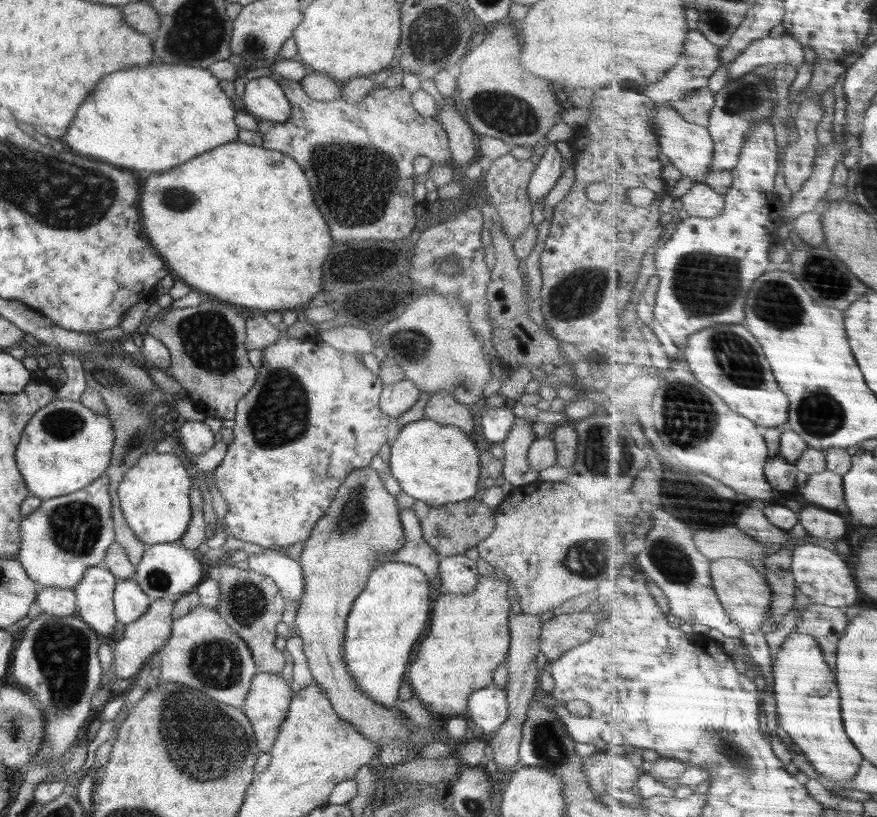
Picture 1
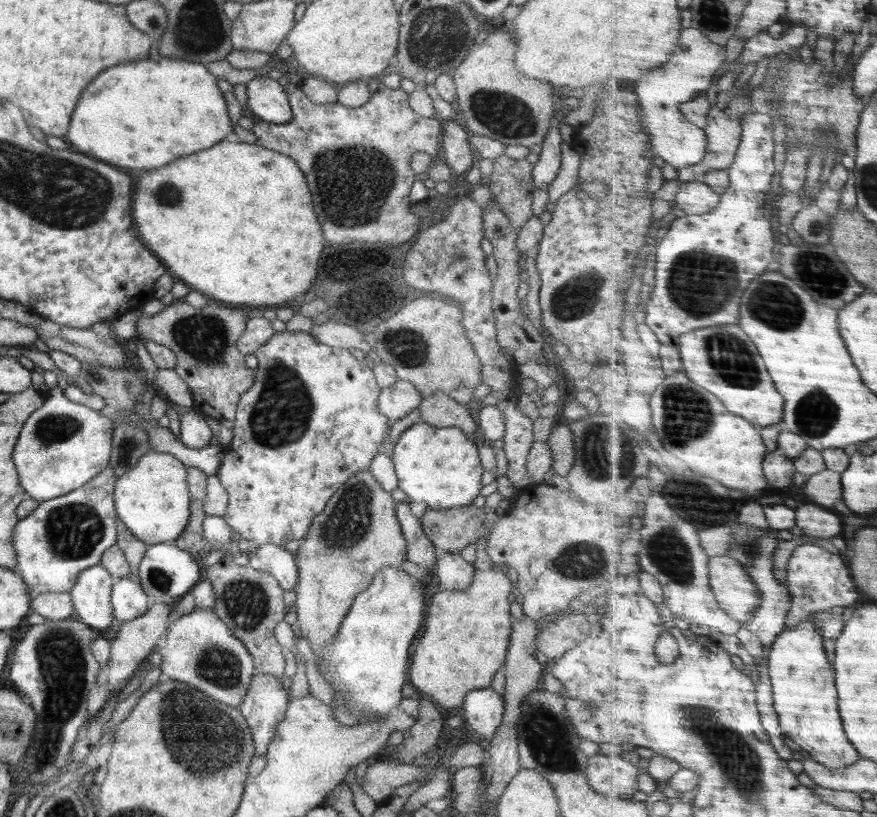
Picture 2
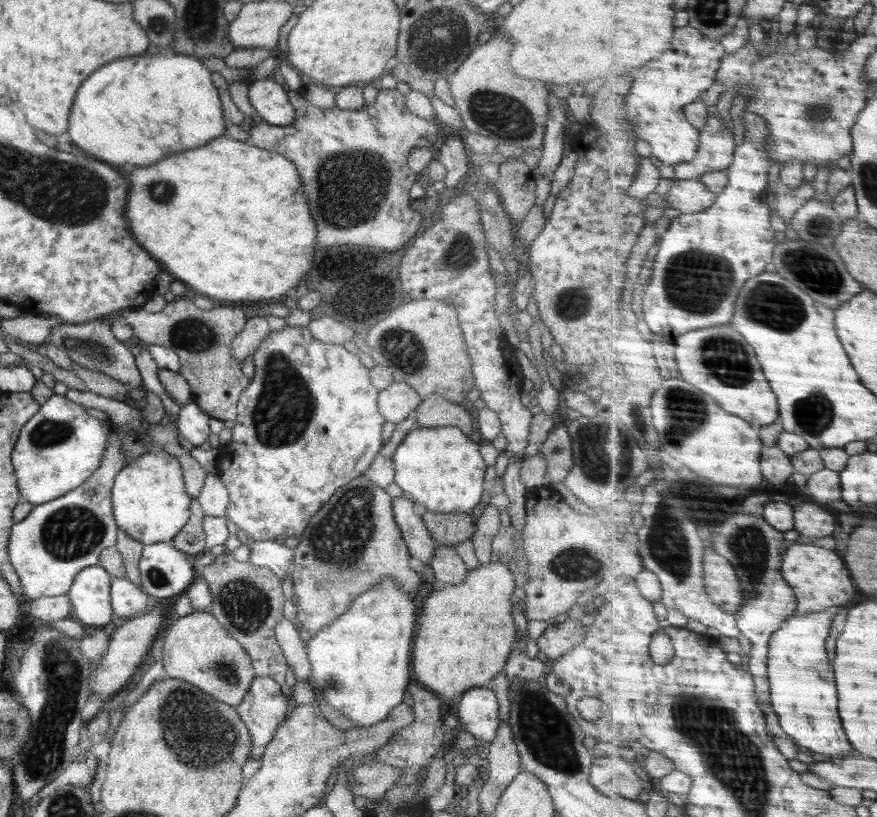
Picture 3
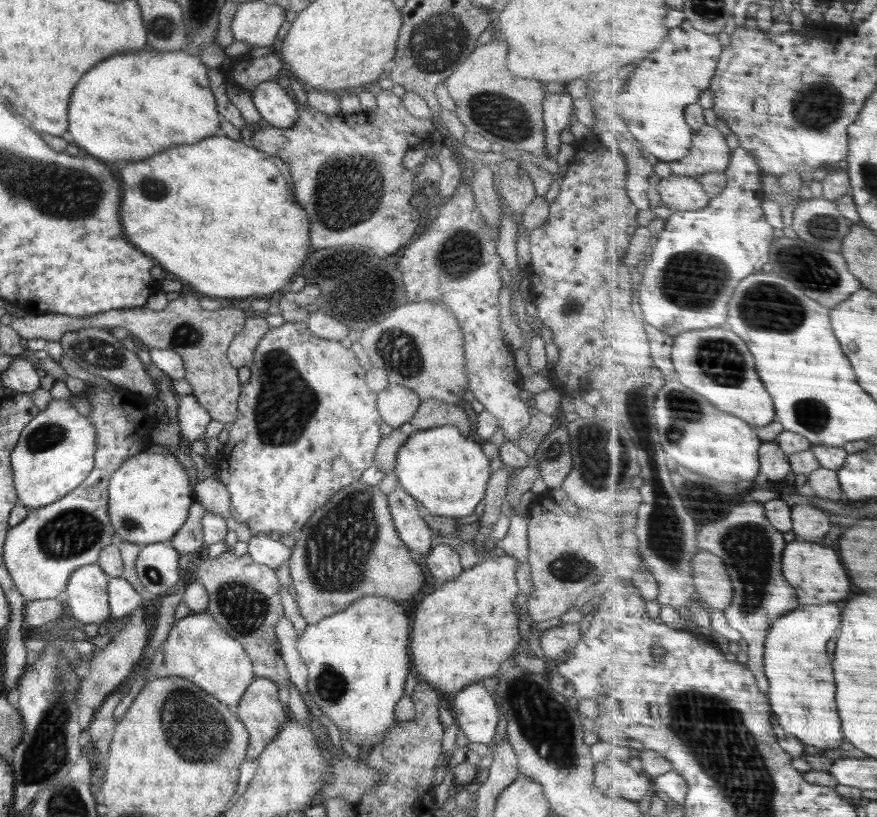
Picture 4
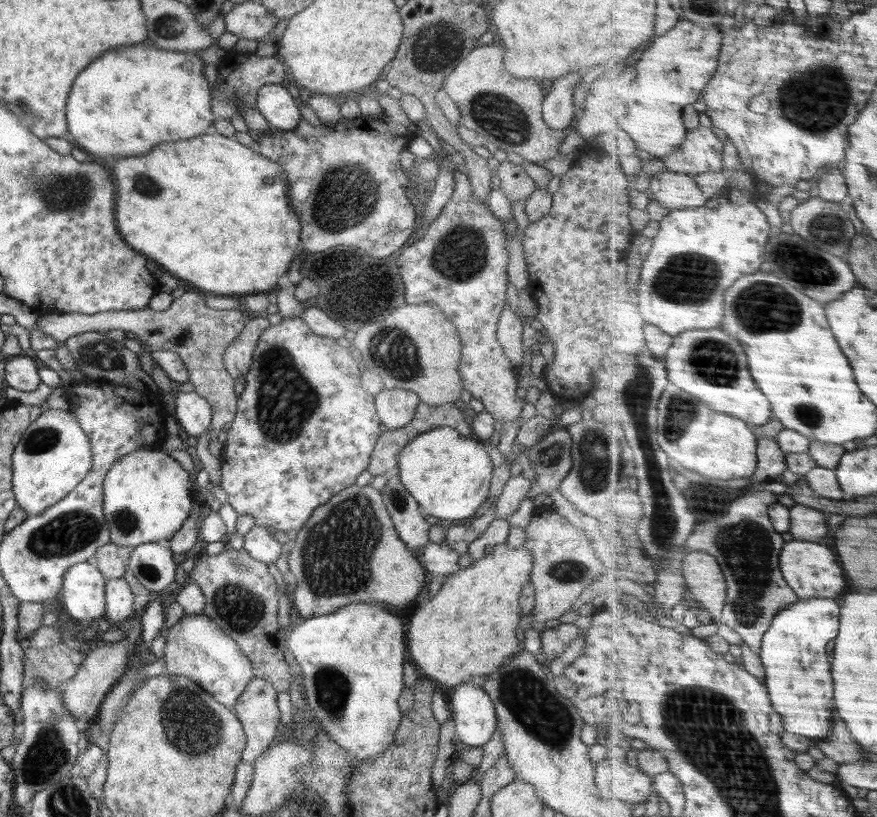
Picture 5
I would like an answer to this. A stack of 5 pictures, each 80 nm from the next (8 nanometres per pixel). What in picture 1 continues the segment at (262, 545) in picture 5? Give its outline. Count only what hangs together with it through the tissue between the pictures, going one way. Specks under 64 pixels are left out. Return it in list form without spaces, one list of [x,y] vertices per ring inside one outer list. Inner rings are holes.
[[[266,549],[250,555],[250,569],[274,580],[286,601],[301,602],[305,588],[302,566],[289,558],[284,550]]]

